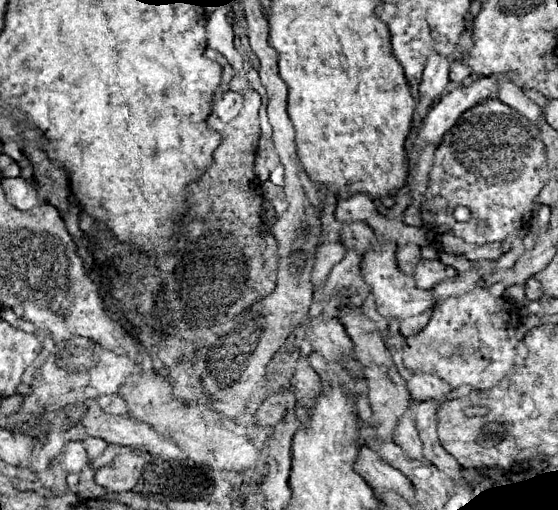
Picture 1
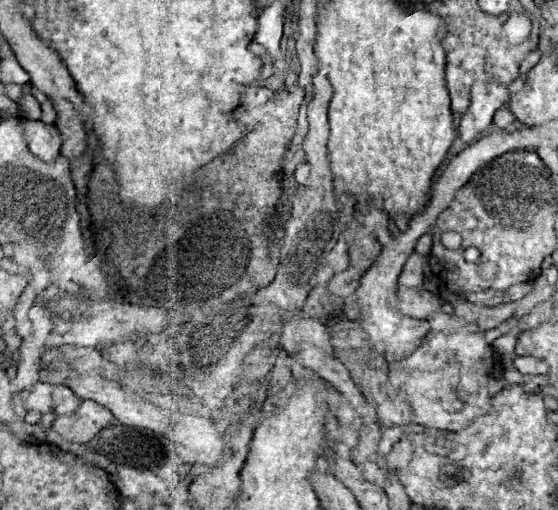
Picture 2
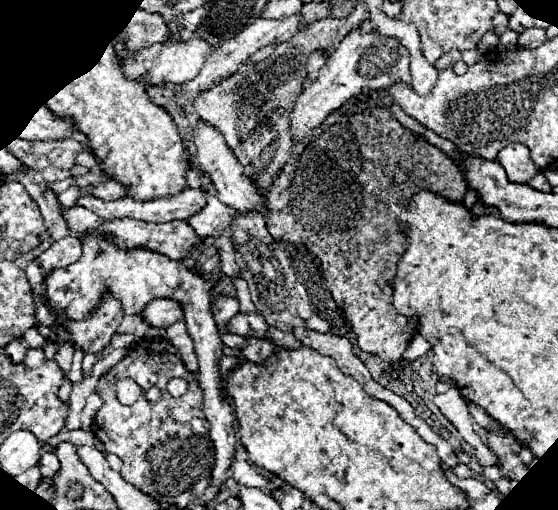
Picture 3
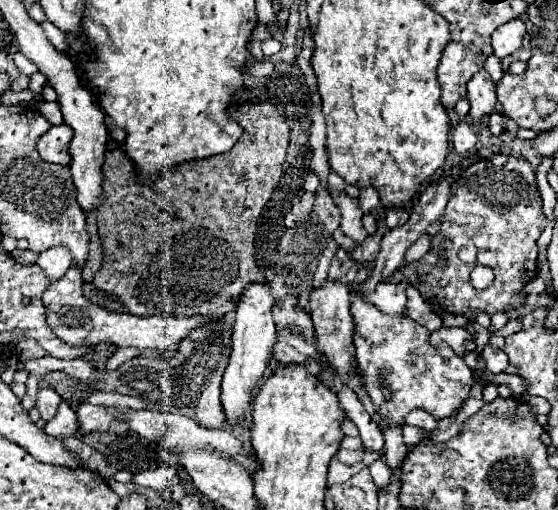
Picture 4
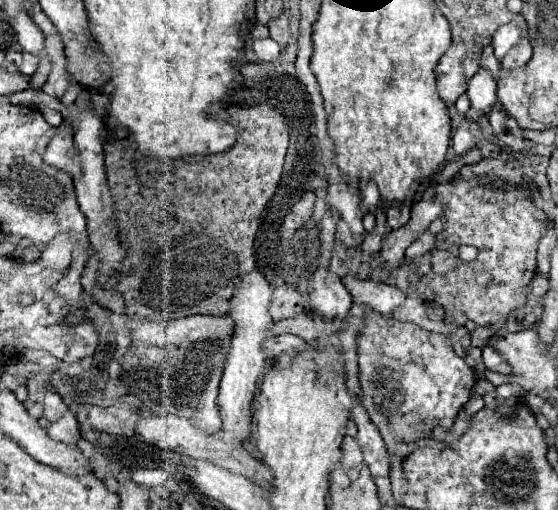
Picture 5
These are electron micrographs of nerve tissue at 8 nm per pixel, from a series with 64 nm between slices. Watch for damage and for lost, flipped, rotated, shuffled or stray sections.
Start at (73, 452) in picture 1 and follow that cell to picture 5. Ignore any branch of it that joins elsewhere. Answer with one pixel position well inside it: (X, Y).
(53, 406)

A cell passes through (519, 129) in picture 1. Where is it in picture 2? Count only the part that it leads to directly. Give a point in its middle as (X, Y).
(509, 211)

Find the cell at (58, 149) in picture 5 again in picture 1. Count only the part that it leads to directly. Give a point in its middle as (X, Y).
(17, 192)

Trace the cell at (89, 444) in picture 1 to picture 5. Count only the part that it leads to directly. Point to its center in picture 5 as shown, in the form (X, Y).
(67, 430)

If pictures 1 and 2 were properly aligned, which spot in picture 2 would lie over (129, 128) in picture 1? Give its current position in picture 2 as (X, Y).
(158, 100)

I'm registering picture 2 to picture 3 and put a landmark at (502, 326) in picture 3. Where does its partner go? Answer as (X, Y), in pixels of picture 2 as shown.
(177, 45)

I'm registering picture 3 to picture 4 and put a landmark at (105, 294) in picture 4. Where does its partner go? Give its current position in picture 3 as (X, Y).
(366, 99)

